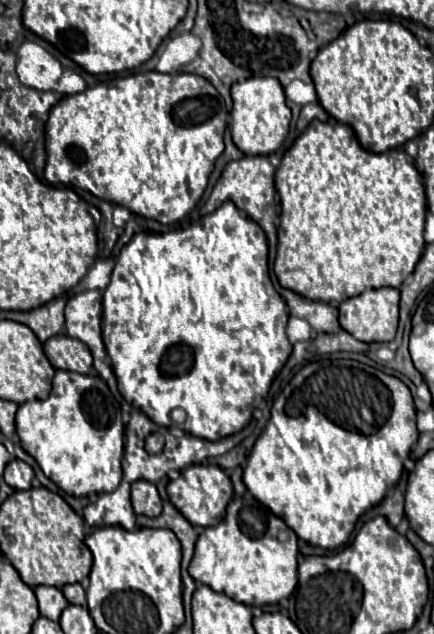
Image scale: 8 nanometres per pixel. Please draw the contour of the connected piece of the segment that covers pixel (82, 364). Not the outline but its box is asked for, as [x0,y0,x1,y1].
[45,334,93,374]

